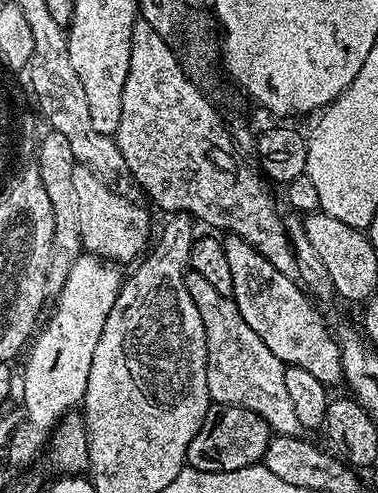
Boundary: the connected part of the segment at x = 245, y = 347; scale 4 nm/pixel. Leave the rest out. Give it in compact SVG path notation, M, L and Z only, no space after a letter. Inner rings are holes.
M193 273L186 276L186 288L188 293L192 293L192 301L196 301L196 309L200 313L200 321L204 321L204 337L206 338L206 364L208 365L208 393L211 400L215 404L223 407L243 407L252 413L256 413L260 417L264 417L264 421L269 425L271 432L279 435L297 435L303 430L300 417L296 417L296 409L292 406L292 401L288 398L288 388L284 386L284 373L287 366L282 362L280 357L276 357L272 353L272 349L268 349L268 345L264 345L264 341L260 341L260 337L256 337L255 331L252 330L252 325L248 325L248 321L244 321L244 317L240 317L240 309L234 304L233 298L224 293L216 293L215 287L209 281L204 281L204 277L195 275Z

